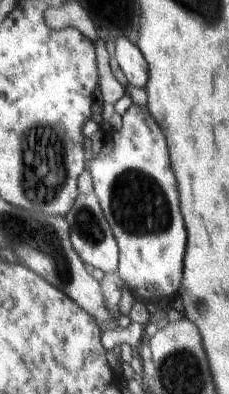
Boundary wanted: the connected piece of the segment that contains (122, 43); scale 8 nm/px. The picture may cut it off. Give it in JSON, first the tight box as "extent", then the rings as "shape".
{"extent":[114,38,148,88],"shape":[[[116,38],[114,42],[116,48],[115,60],[129,85],[136,86],[136,88],[146,88],[148,66],[142,52],[134,42],[130,42],[126,38]]]}

